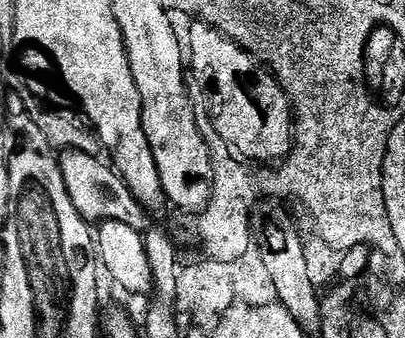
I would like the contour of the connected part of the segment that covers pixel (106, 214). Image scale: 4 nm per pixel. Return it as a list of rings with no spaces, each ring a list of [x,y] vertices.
[[[73,149],[66,150],[58,158],[59,169],[73,206],[88,223],[116,221],[140,231],[146,230],[149,225],[148,210],[131,194],[129,187],[120,179],[114,168],[106,160],[105,162],[101,160],[93,154],[85,154]]]

